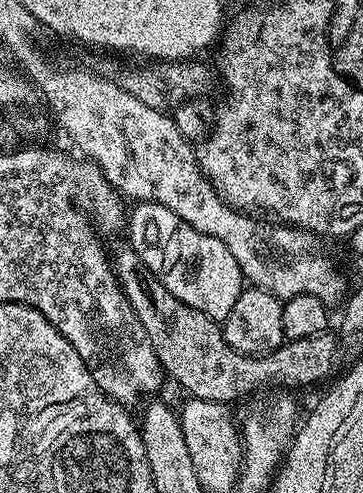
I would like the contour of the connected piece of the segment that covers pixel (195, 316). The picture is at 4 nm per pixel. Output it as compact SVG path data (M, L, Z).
M133 248L125 249L113 251L112 254L112 265L118 275L118 282L128 296L128 302L132 304L140 324L144 324L148 340L152 340L152 348L160 360L165 377L181 384L189 397L234 404L237 398L252 393L257 386L290 388L286 386L325 383L339 369L340 342L330 332L318 334L315 338L291 338L272 354L241 354L232 348L232 344L228 344L222 335L221 325L215 319L184 304L184 300L176 300L176 296L172 296L172 292L160 284L148 264L144 264L142 257Z

